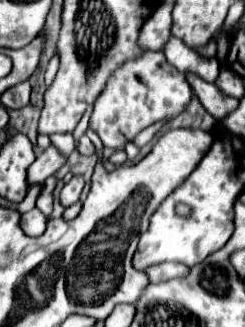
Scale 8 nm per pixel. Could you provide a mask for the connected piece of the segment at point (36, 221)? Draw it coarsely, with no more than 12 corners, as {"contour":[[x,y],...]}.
{"contour":[[35,207],[21,215],[21,229],[29,237],[45,233],[47,219]]}

